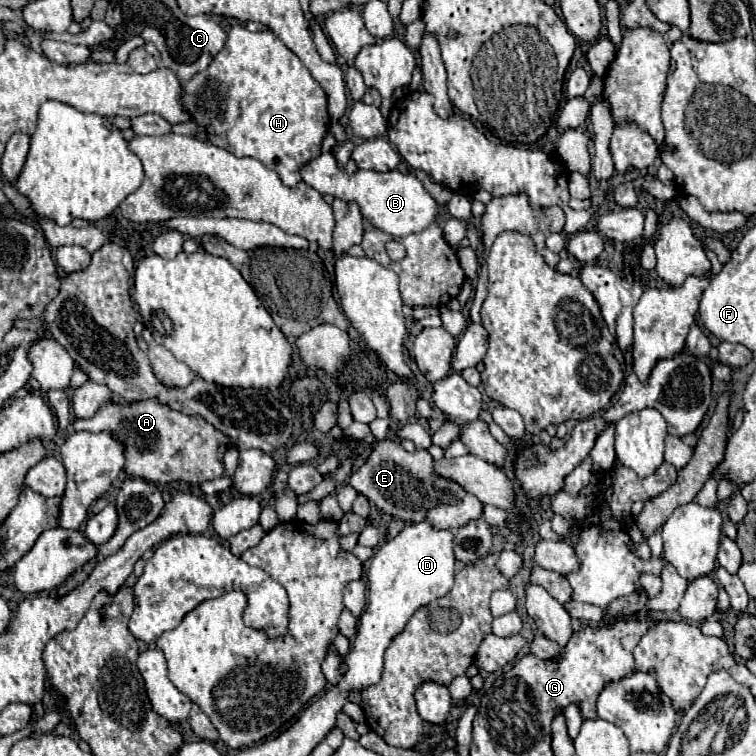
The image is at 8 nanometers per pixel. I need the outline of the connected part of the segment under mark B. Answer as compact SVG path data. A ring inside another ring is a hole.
M323 153L319 159L309 161L301 167L301 177L307 185L311 185L321 195L333 195L343 199L345 203L357 203L361 215L377 229L385 231L387 235L401 239L411 233L423 231L439 213L437 201L427 193L423 183L413 175L403 175L401 171L361 171L347 173L337 165L333 153Z

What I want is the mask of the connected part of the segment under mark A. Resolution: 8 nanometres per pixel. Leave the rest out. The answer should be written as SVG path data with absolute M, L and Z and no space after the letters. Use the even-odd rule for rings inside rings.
M139 399L133 403L107 401L99 407L99 411L91 419L77 419L73 423L73 427L75 427L75 431L91 431L91 433L107 431L107 433L111 433L125 447L125 453L123 453L125 455L125 473L131 477L141 477L141 479L155 483L159 487L165 487L171 483L181 483L181 481L197 487L203 481L213 481L213 479L221 477L223 461L219 455L219 447L231 445L231 437L217 431L201 415L183 415L171 407L161 405L157 399Z

